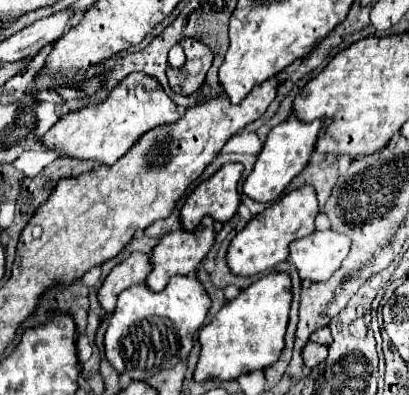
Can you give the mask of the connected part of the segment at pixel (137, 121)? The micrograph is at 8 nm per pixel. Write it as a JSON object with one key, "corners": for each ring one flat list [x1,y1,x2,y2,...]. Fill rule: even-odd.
{"corners":[[131,73,99,105,87,105,75,113,61,117,41,137,41,143,57,155,91,159,103,165,111,165,119,157,123,157,145,131,157,125,175,123,177,119,179,115,175,111,175,103,167,97,161,83,145,73]]}

